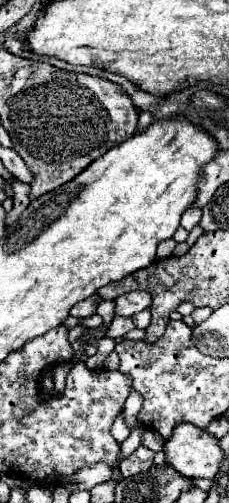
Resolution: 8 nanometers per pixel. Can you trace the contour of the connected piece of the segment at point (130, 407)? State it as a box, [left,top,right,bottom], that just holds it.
[122,390,142,430]

